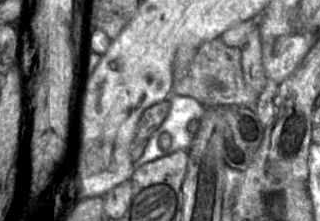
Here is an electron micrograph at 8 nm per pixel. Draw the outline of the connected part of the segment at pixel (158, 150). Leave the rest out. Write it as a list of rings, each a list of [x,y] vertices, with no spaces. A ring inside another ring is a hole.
[[[170,94],[168,98],[171,105],[169,113],[160,127],[148,139],[148,143],[143,154],[134,162],[134,169],[139,168],[145,163],[172,154],[178,150],[188,151],[191,146],[194,135],[187,131],[187,123],[191,120],[199,122],[206,107],[200,104],[196,99],[188,96]]]

